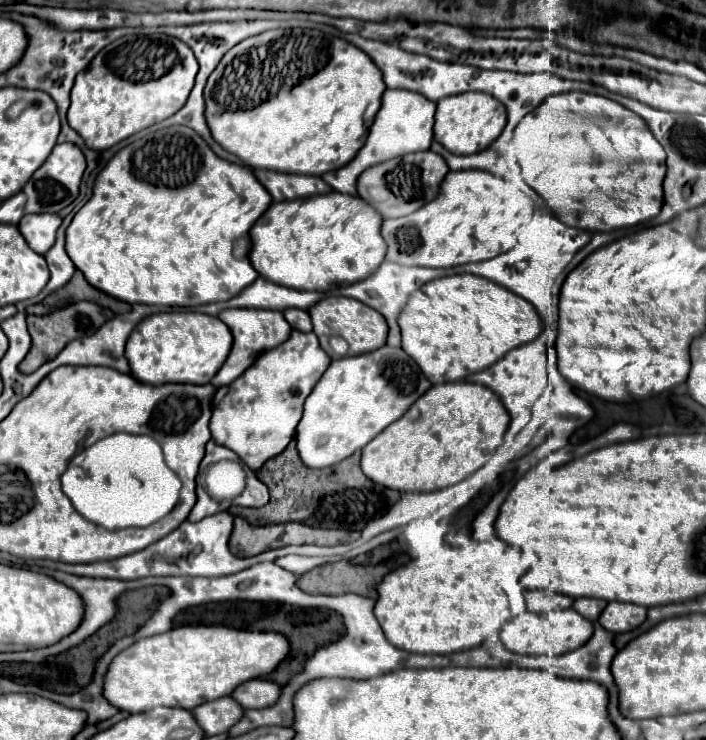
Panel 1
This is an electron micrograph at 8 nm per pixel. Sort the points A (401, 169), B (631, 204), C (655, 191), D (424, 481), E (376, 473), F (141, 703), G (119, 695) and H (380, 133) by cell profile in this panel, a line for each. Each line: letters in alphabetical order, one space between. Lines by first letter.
A
B C
D E
F G
H

